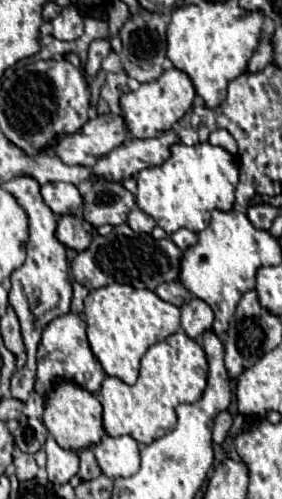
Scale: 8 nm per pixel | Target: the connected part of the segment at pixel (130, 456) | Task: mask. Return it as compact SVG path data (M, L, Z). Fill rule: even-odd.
M104 435L102 441L92 449L102 473L110 479L130 477L140 467L140 445L130 435L110 437Z

